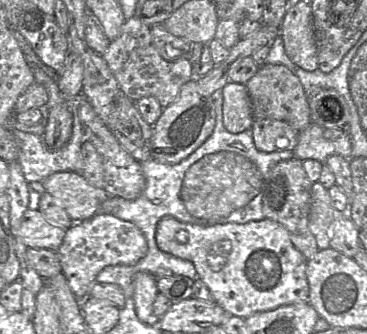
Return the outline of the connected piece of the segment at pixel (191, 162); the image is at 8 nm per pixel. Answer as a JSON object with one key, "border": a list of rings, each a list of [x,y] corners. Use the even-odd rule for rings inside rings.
{"border":[[[222,89],[215,90],[210,95],[216,113],[216,123],[213,132],[203,144],[186,158],[175,164],[159,163],[153,159],[140,162],[142,172],[145,176],[145,188],[141,195],[134,200],[126,200],[122,197],[107,197],[101,203],[100,212],[108,213],[119,219],[134,223],[143,233],[148,246],[146,255],[135,264],[106,266],[96,277],[96,282],[99,283],[120,283],[125,300],[127,297],[133,297],[132,279],[138,272],[146,272],[155,276],[159,268],[167,268],[172,271],[172,274],[182,275],[192,280],[198,278],[196,269],[190,261],[165,253],[158,248],[155,233],[157,224],[162,218],[169,216],[181,222],[199,225],[244,224],[250,221],[262,220],[265,218],[262,212],[262,194],[271,168],[280,161],[295,157],[292,151],[268,153],[256,149],[250,129],[235,134],[228,132],[222,122],[221,98]]]}

